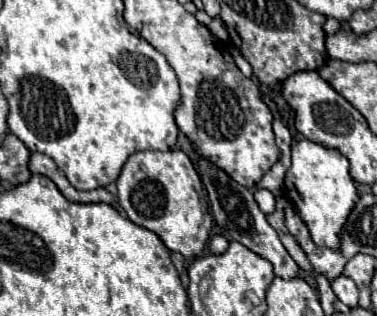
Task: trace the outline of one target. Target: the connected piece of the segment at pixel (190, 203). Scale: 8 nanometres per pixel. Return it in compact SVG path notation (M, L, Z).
M144 150L132 154L118 176L116 188L118 202L126 216L134 224L158 234L168 250L180 252L186 258L202 252L210 236L212 216L208 212L208 196L200 176L182 150Z

